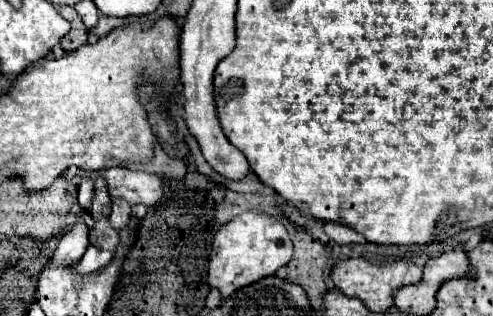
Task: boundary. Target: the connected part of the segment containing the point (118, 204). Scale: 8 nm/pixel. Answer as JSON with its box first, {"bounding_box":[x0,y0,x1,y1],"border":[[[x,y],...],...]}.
{"bounding_box":[110,196,130,230],"border":[[[120,196],[112,198],[112,214],[110,214],[112,226],[116,230],[120,230],[122,226],[128,224],[128,220],[130,220],[130,204],[124,198],[120,198]]]}

